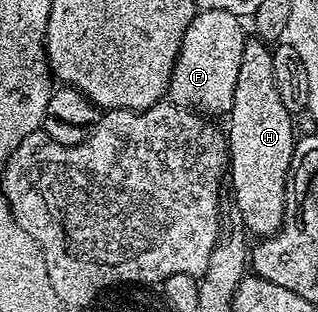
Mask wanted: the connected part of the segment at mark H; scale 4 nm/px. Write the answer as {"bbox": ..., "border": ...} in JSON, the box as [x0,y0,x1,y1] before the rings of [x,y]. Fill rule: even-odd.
{"bbox":[228,40,296,239],"border":[[[247,40],[240,60],[235,99],[228,114],[228,185],[234,188],[234,205],[242,216],[245,232],[255,233],[258,239],[273,237],[282,228],[286,217],[286,186],[296,144],[295,118],[280,103],[273,58],[267,42]]]}

